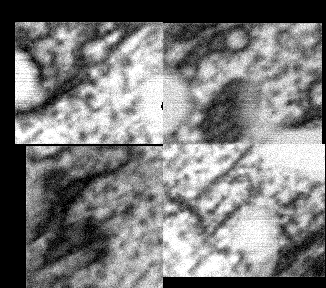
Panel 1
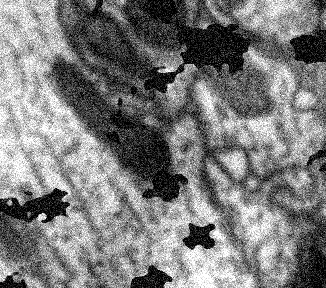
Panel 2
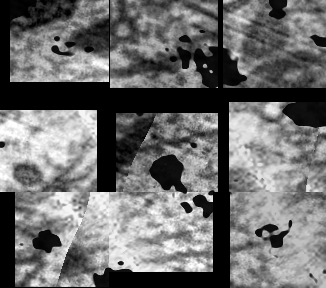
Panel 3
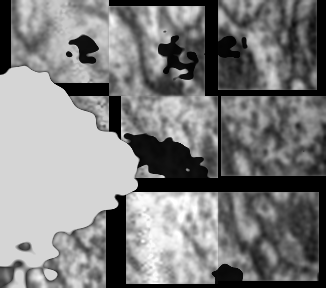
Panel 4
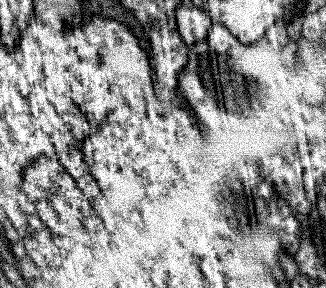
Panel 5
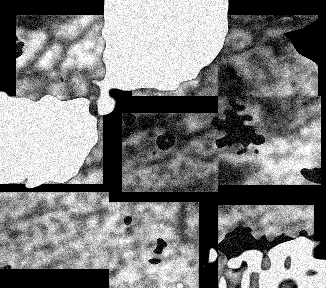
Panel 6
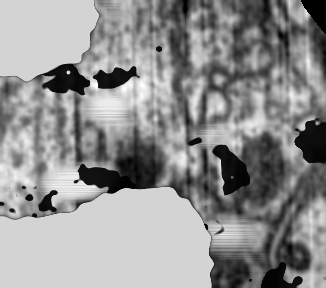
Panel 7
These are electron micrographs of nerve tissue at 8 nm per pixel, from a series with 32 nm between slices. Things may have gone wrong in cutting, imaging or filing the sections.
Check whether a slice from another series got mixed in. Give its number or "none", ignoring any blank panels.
none

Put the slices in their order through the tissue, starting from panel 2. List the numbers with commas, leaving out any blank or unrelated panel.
2, 7, 3, 6, 1, 5, 4

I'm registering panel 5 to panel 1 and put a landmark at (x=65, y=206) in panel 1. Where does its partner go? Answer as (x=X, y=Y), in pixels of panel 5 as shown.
(x=126, y=30)

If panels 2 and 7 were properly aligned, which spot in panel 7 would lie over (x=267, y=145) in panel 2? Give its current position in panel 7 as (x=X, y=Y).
(x=251, y=106)

